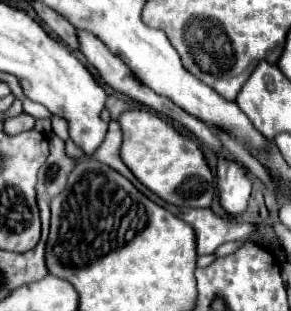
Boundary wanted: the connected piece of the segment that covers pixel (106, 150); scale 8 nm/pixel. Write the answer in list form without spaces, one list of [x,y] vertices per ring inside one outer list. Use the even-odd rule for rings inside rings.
[[[113,119],[113,121],[109,123],[109,131],[107,131],[107,137],[105,137],[103,145],[95,151],[95,155],[93,155],[93,157],[95,157],[97,161],[101,161],[101,163],[109,165],[111,169],[119,171],[121,175],[129,177],[133,185],[141,185],[137,179],[133,179],[133,173],[127,169],[127,165],[123,163],[123,159],[121,159],[121,155],[119,155],[121,141],[123,141],[123,135],[121,135],[121,125],[119,125],[119,121],[117,121],[117,119]]]

